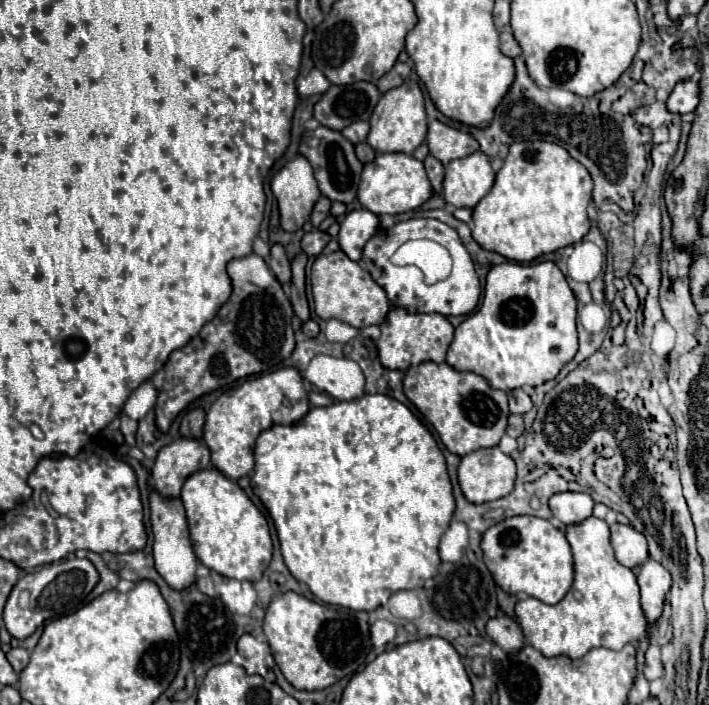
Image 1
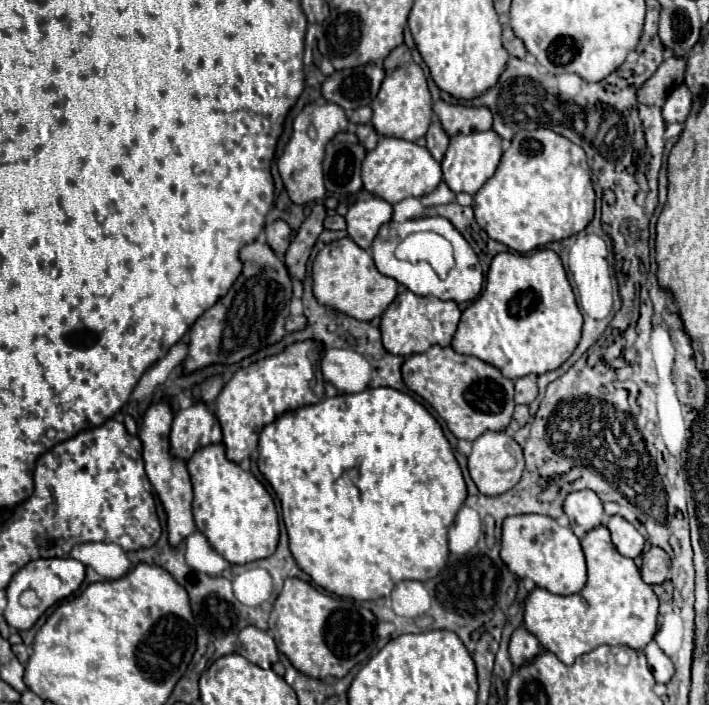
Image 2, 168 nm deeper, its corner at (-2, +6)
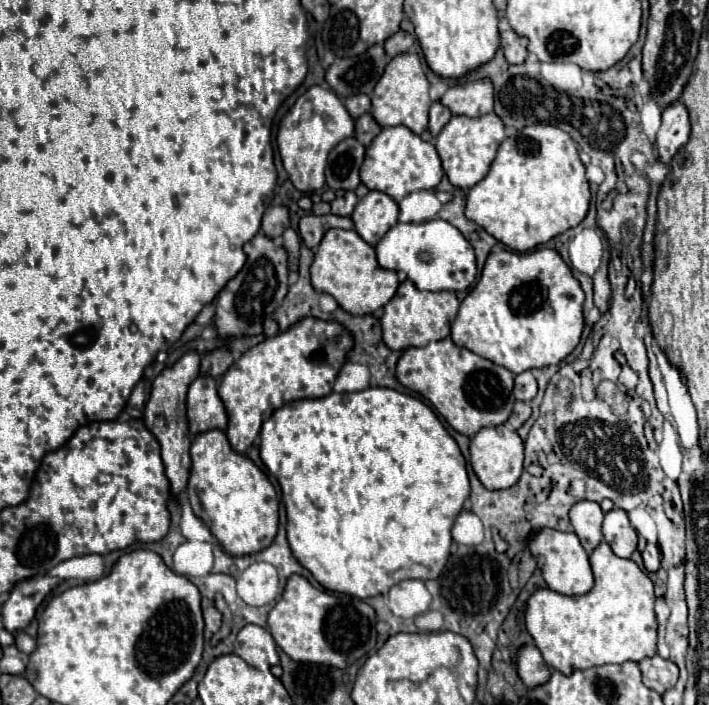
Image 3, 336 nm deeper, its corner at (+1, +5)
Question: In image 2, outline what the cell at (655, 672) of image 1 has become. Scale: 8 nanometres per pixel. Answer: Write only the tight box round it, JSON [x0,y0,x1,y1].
[644,642,674,684]

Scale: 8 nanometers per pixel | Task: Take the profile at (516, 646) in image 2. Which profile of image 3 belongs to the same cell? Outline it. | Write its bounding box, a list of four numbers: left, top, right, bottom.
[517,645,551,687]

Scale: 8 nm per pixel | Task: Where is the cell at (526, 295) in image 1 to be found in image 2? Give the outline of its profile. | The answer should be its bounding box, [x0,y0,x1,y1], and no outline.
[452,250,582,378]

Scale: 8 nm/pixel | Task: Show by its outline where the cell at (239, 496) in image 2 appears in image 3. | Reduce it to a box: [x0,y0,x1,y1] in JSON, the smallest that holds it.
[187,431,277,557]

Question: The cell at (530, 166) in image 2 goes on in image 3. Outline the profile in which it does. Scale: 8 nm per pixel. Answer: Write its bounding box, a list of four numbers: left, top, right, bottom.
[465,125,589,253]

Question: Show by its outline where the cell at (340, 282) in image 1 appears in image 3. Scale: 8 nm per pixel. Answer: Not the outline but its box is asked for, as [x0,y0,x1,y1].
[311,229,399,315]

